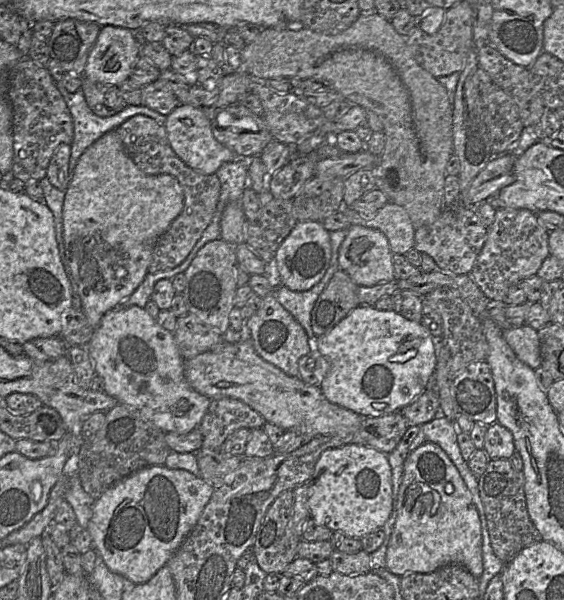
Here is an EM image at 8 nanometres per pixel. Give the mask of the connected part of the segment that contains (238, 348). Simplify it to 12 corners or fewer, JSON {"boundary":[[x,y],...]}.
{"boundary":[[251,339],[185,361],[189,385],[285,431],[350,434],[365,416],[261,358]]}

